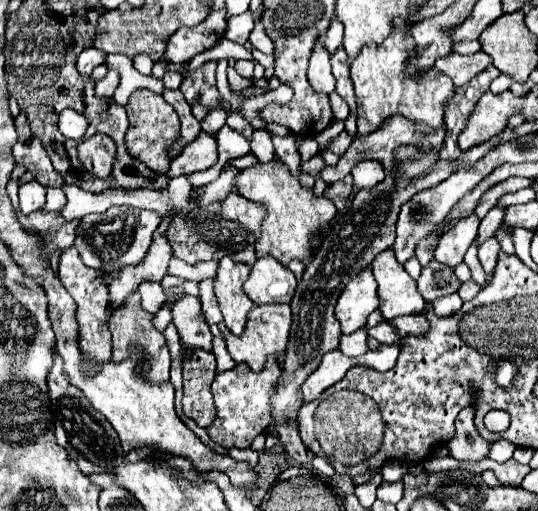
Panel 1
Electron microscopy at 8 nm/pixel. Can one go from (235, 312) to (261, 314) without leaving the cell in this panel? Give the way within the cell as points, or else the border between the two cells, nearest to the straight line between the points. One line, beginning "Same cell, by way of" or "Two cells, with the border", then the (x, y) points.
Two cells, with the border (223, 322), (234, 335), (243, 335), (244, 327), (247, 326), (247, 316), (249, 315), (249, 312), (251, 312), (252, 307), (255, 307), (255, 305)

